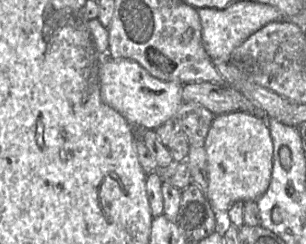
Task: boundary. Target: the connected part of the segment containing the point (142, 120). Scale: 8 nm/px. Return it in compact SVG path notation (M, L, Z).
M108 55L101 58L98 75L102 102L119 112L135 129L155 130L165 122L175 120L183 102L184 84L157 79L134 60L113 59Z

